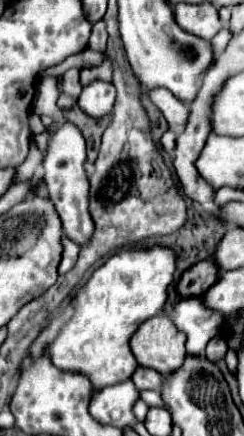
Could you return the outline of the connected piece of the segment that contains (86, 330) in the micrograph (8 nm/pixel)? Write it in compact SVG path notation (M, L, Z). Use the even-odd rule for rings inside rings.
M160 246L120 250L110 256L106 264L96 268L90 280L78 288L74 296L74 316L60 326L58 336L46 348L50 362L60 370L84 374L96 392L126 382L138 364L130 352L130 336L146 318L162 312L168 286L174 280L174 268L174 252Z

